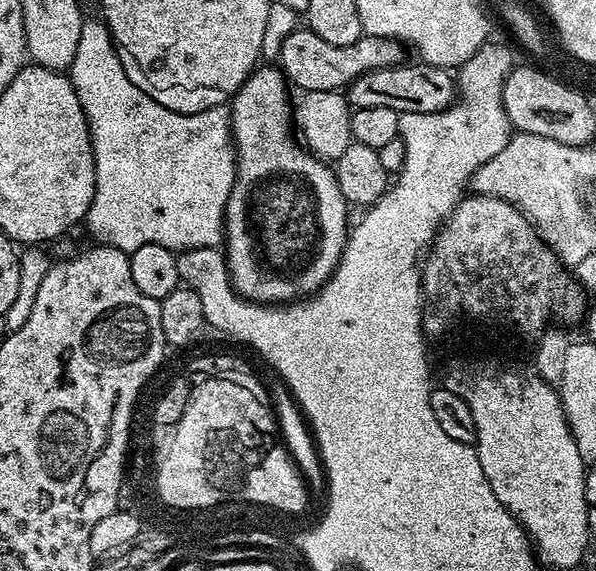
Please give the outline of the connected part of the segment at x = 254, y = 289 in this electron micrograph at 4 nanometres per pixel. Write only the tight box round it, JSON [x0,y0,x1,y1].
[224,66,348,305]

